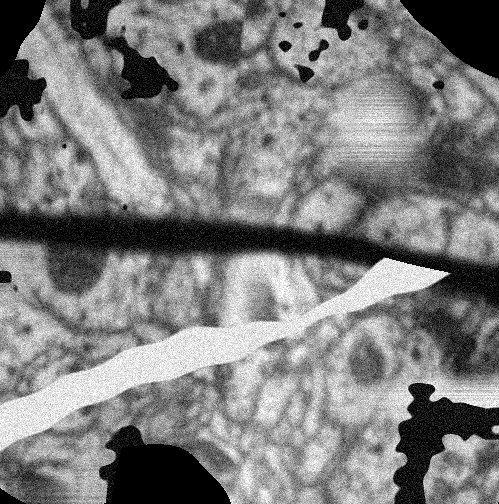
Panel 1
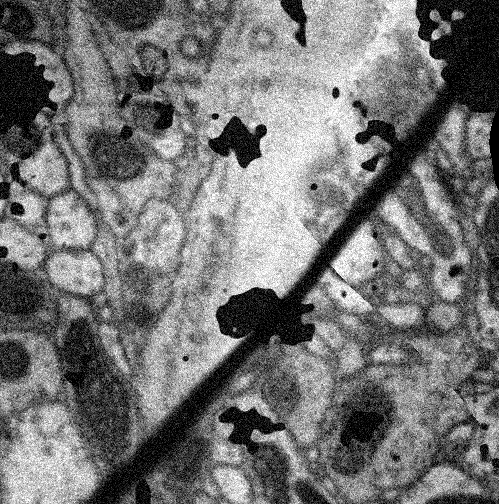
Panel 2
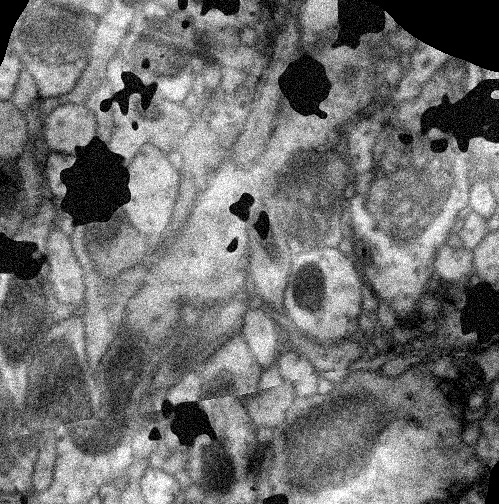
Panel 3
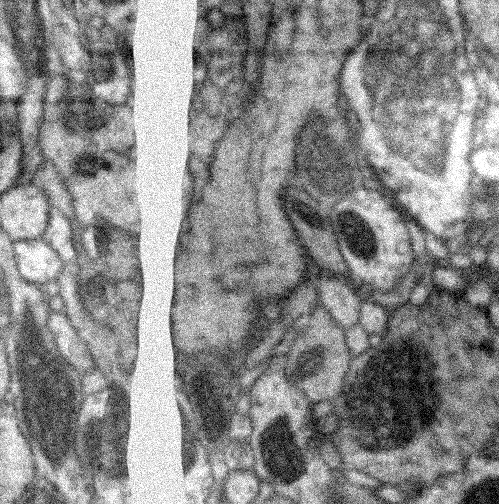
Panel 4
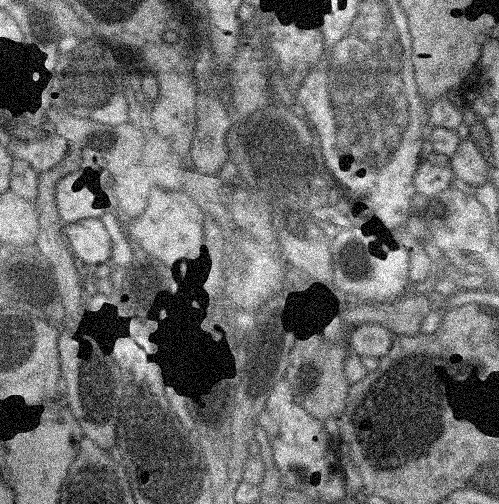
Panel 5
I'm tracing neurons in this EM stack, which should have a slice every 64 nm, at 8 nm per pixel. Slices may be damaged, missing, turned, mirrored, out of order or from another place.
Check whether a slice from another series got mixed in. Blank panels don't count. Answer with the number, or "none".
1

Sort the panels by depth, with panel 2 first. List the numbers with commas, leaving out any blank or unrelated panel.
2, 4, 3, 5

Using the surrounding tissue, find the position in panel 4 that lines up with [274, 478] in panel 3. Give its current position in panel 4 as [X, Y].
[343, 440]

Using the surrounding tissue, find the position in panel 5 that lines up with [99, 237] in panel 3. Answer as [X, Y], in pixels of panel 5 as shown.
[141, 287]

